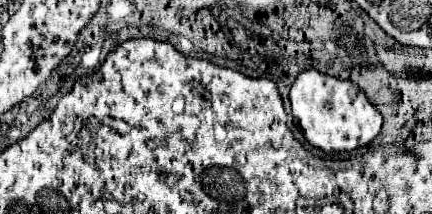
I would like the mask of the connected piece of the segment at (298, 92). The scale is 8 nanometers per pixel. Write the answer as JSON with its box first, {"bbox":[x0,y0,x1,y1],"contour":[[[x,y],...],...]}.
{"bbox":[289,69,383,153],"contour":[[[315,69],[301,73],[289,91],[291,113],[303,129],[305,139],[325,153],[349,153],[371,143],[381,131],[383,117],[369,103],[365,93],[351,81],[323,75]]]}

